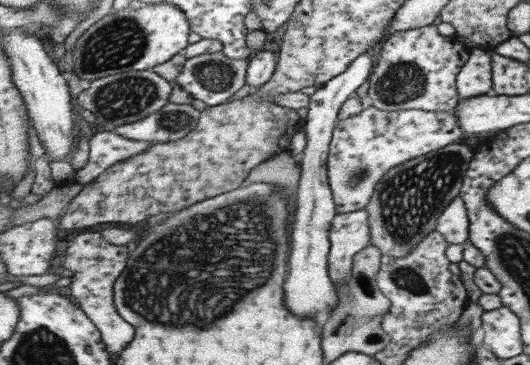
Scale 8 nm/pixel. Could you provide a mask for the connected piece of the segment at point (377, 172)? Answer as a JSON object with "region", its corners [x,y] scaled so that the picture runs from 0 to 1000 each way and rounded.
{"region":[[[704,288],[674,318],[636,334],[621,427],[621,496],[636,581],[658,584],[691,570],[717,490],[745,455],[828,405],[864,392],[872,359],[853,304],[751,301],[732,307]]]}

